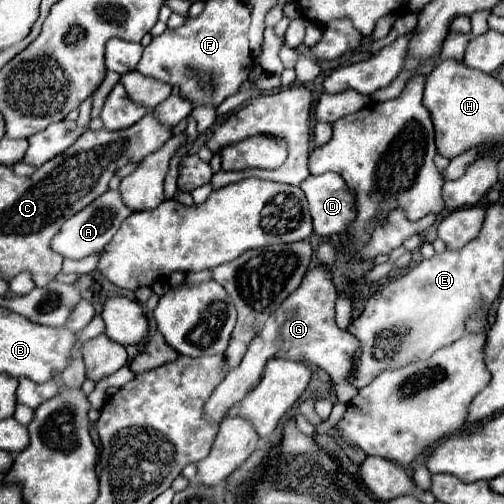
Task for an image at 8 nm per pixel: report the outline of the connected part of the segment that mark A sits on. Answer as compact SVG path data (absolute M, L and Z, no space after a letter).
M106 191L102 197L98 197L88 207L84 207L76 215L72 215L68 221L64 221L62 229L52 239L52 249L56 253L60 253L62 257L68 257L68 259L84 259L84 257L88 257L92 253L100 253L100 251L104 251L104 247L110 243L110 239L118 231L120 223L130 213L132 211L122 203L118 191Z

